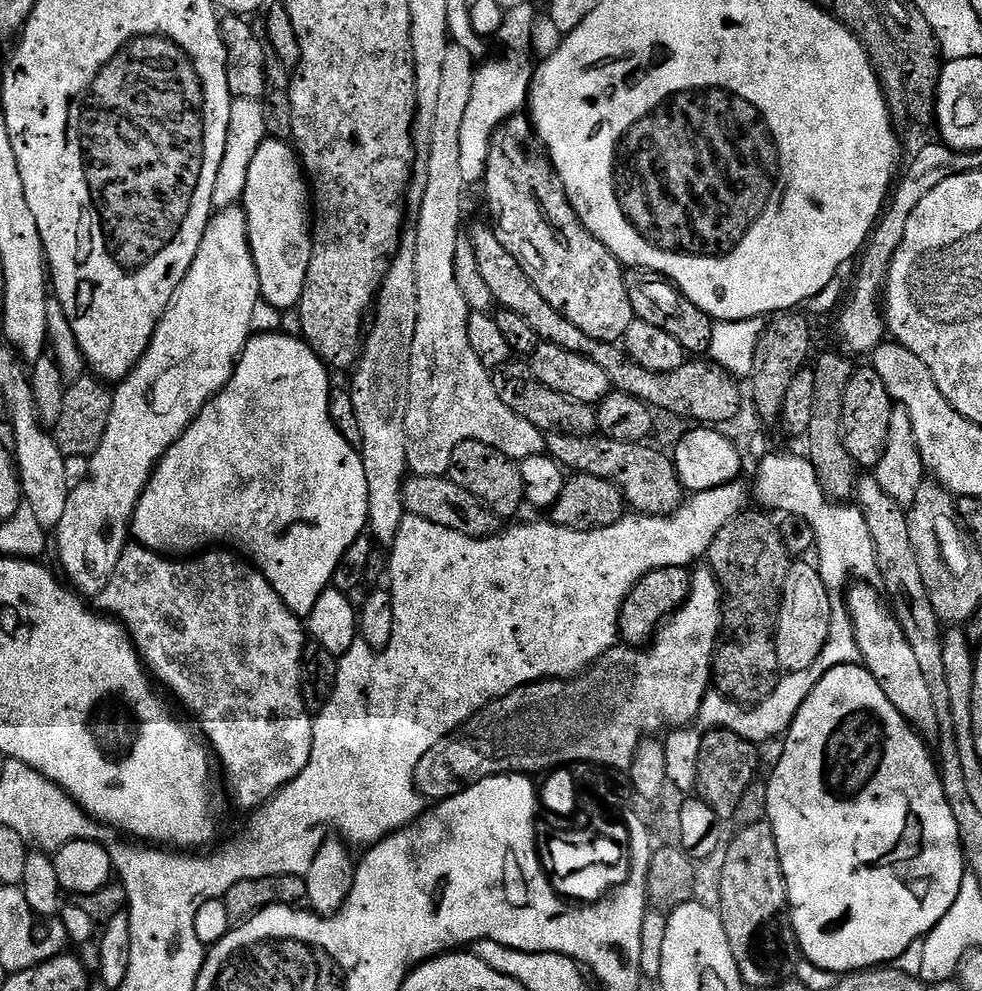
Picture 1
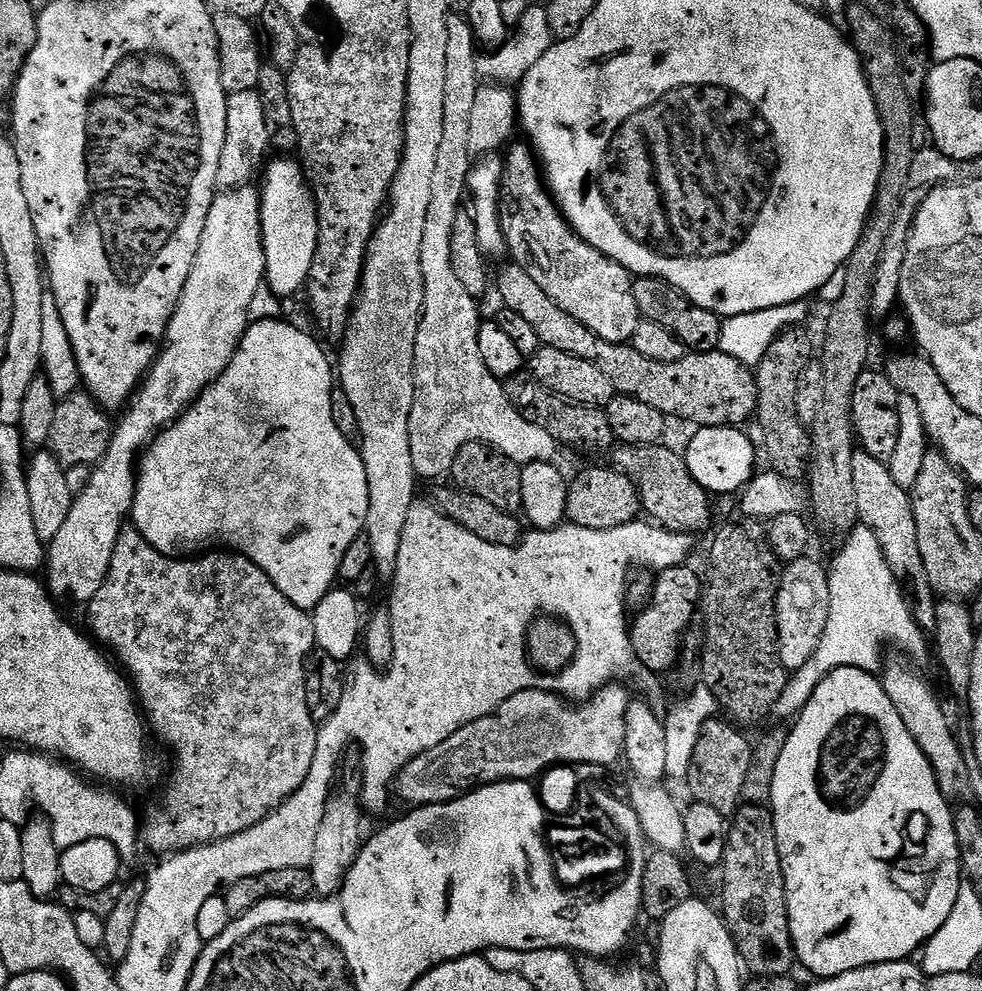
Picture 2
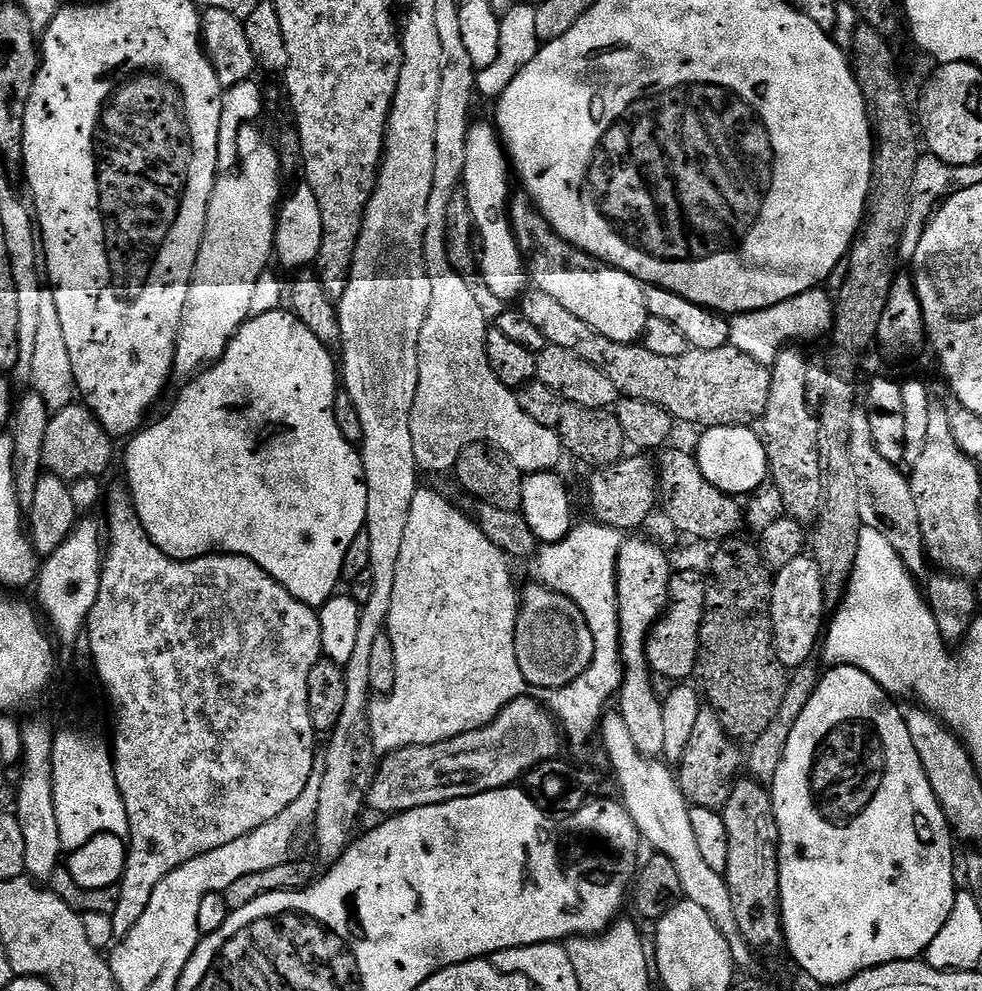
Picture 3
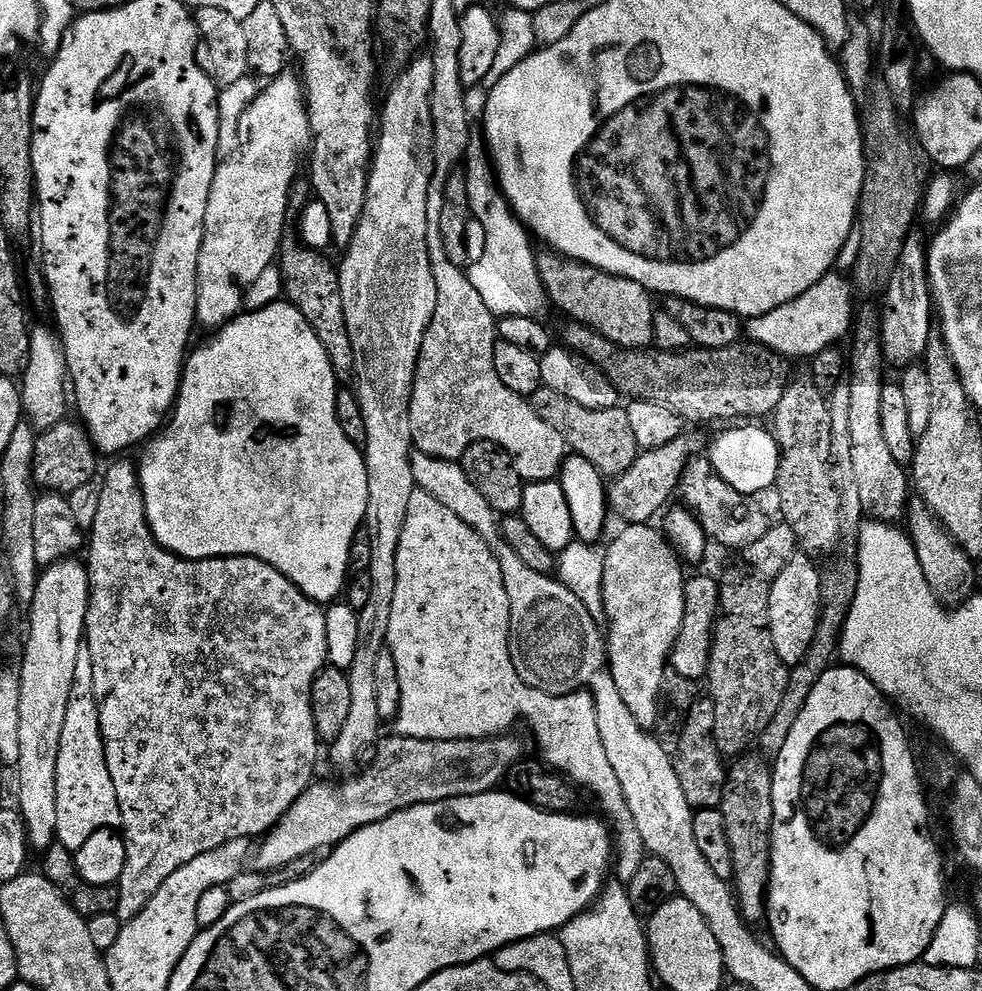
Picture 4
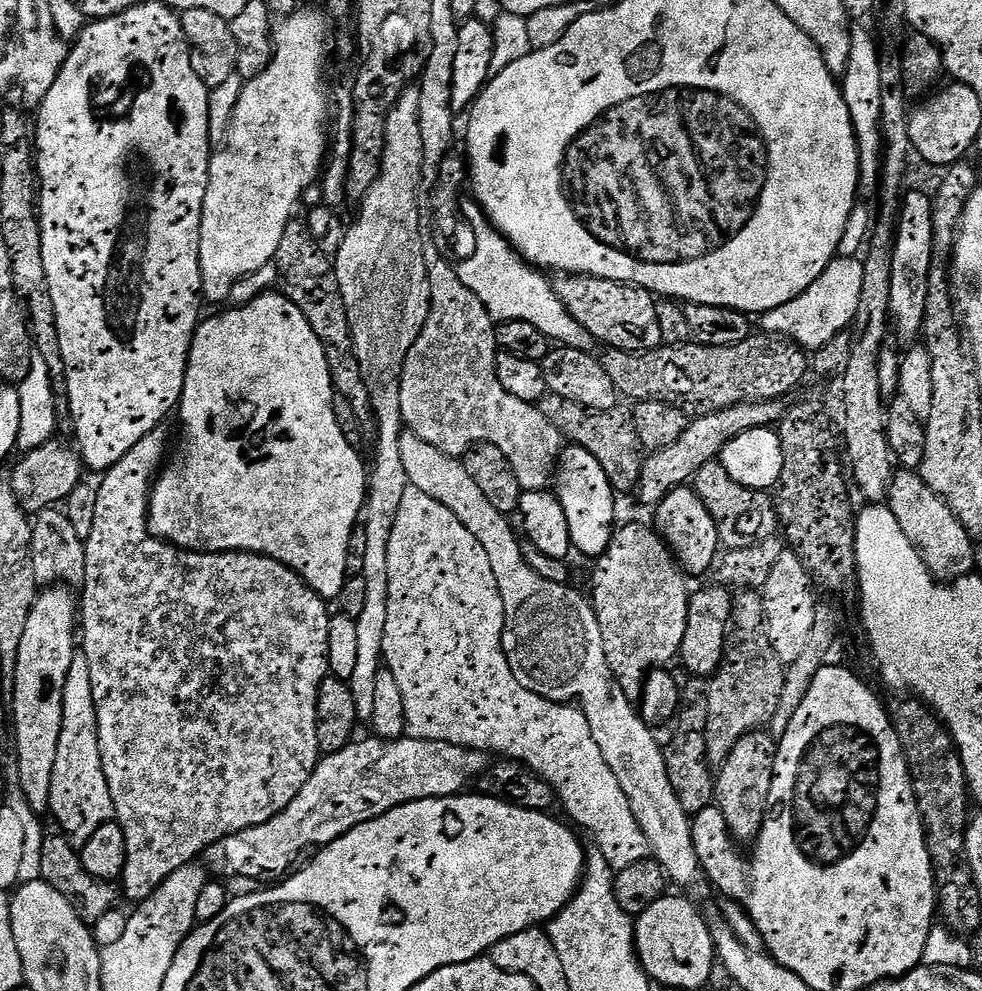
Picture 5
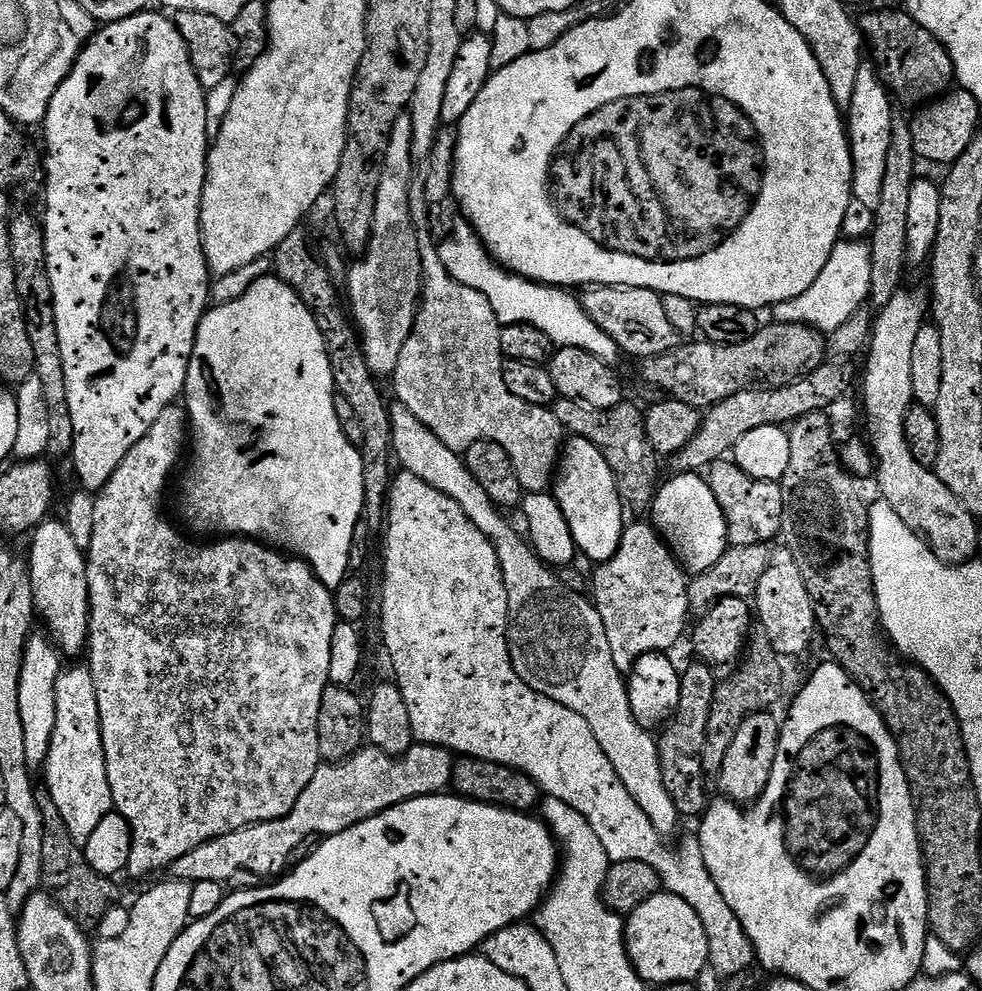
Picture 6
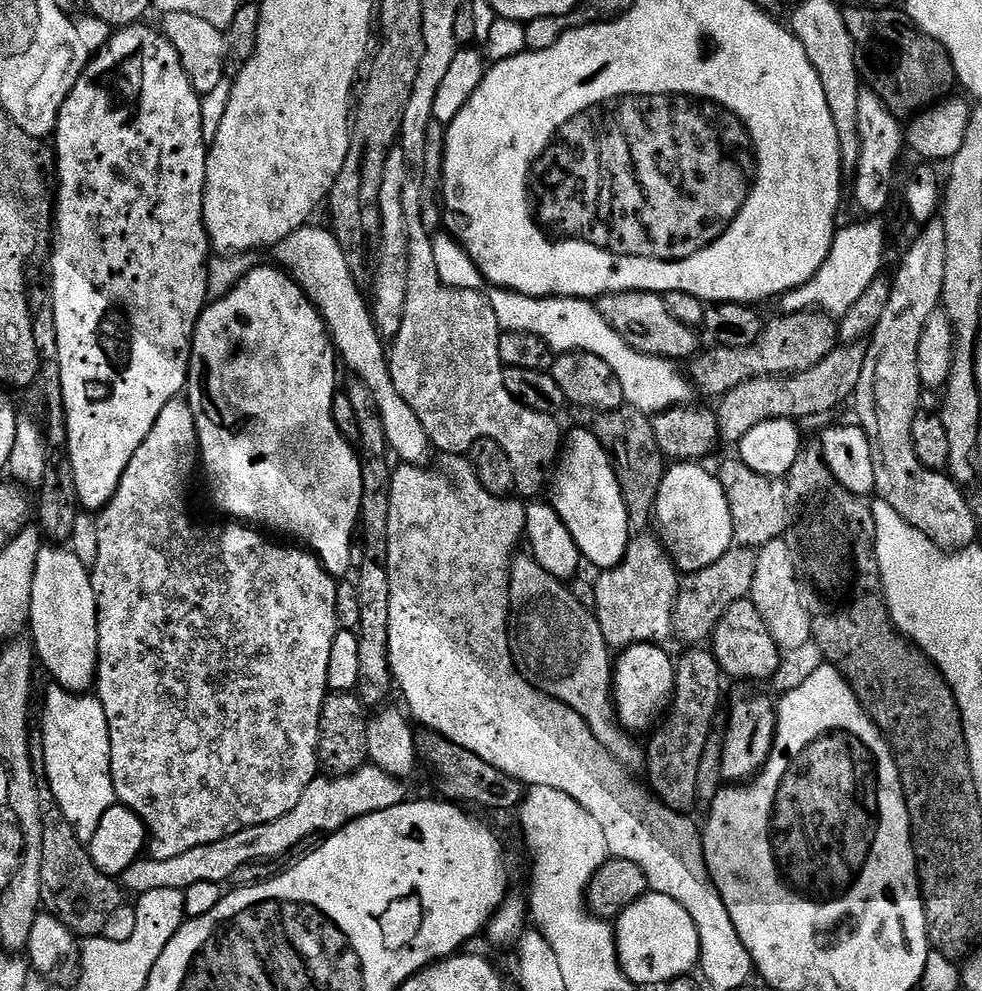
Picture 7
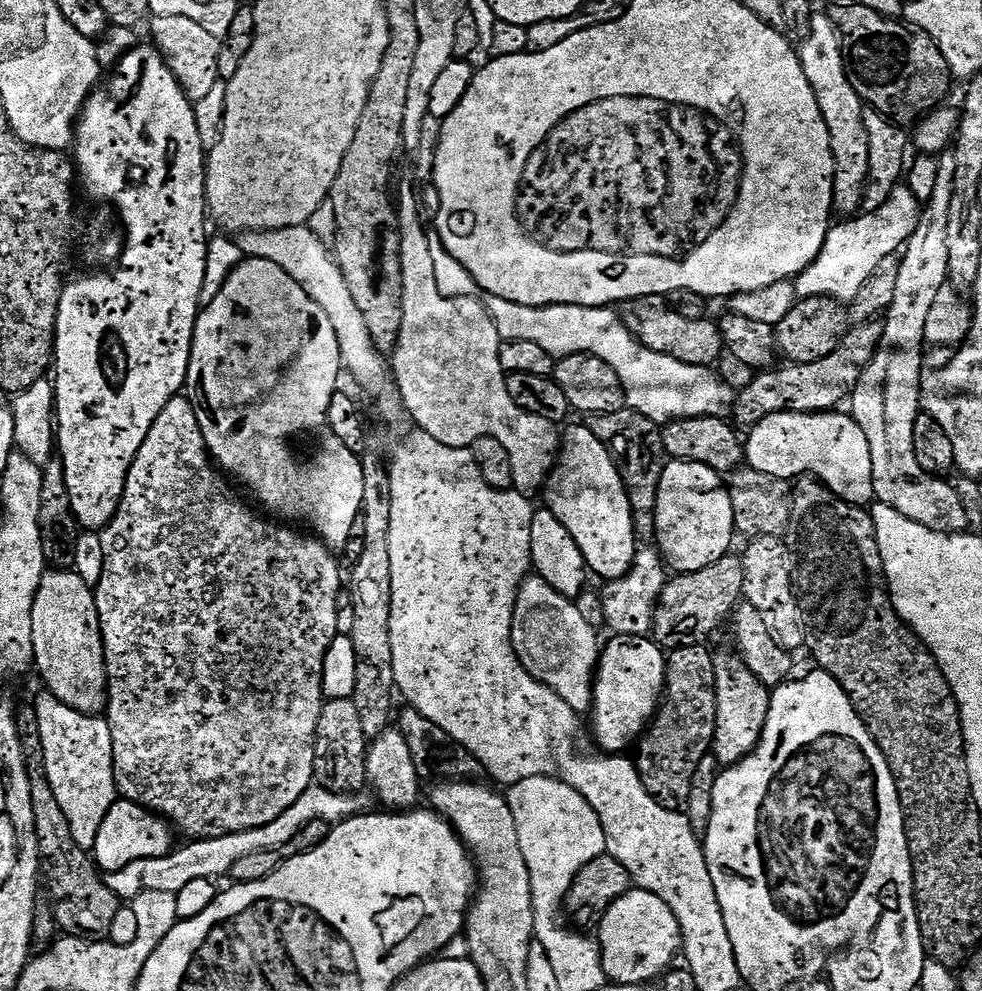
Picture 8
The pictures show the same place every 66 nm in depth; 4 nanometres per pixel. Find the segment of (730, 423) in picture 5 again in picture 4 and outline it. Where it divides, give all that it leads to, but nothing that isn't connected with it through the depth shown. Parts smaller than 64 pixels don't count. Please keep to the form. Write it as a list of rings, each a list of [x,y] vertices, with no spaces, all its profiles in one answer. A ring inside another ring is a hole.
[[[691,434],[674,438],[674,442],[666,446],[658,446],[658,450],[641,451],[636,457],[634,466],[630,466],[630,470],[615,477],[607,485],[606,493],[611,515],[615,519],[617,516],[625,525],[655,521],[655,516],[659,517],[669,507],[668,499],[677,491],[684,467],[696,455],[696,440]]]

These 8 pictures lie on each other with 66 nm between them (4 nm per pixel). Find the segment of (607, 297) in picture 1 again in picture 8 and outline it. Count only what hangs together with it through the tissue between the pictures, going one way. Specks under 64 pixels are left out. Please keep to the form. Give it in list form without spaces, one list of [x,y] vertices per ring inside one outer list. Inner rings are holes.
[[[639,296],[633,300],[623,301],[619,309],[620,319],[650,350],[658,350],[658,354],[666,354],[670,358],[678,358],[690,366],[707,368],[715,365],[720,352],[725,351],[724,335],[720,332],[720,325],[715,319],[682,318],[678,310],[674,310],[667,299],[662,296]]]

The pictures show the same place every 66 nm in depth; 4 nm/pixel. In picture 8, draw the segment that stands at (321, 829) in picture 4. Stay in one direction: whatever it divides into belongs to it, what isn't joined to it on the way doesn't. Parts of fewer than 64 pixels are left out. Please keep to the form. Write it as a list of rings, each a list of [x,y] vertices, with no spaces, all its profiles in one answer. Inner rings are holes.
[[[313,786],[290,806],[290,810],[284,811],[274,822],[266,822],[266,826],[258,826],[254,830],[242,830],[234,834],[226,834],[222,838],[210,838],[209,840],[192,840],[184,842],[181,846],[173,847],[171,852],[158,858],[138,858],[138,862],[130,862],[130,866],[122,866],[122,870],[107,873],[106,879],[110,890],[121,902],[130,902],[138,898],[146,890],[166,890],[177,892],[186,887],[190,882],[198,878],[206,878],[215,881],[216,876],[227,877],[231,873],[234,862],[246,858],[250,854],[259,852],[274,852],[282,850],[298,833],[310,822],[325,820],[329,826],[335,826],[342,820],[348,820],[351,816],[361,815],[368,804],[367,795],[353,794],[351,792],[331,792],[319,786]]]

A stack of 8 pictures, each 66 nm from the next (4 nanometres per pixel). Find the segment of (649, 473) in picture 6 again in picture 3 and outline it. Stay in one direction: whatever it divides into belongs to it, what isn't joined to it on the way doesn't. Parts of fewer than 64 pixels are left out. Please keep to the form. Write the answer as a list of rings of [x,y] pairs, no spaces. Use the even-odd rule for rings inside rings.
[[[533,382],[519,389],[518,397],[522,410],[534,418],[546,430],[554,430],[558,434],[561,449],[565,453],[573,452],[584,464],[592,464],[593,469],[604,468],[608,464],[616,464],[625,455],[626,441],[622,434],[622,426],[618,426],[615,411],[603,408],[587,408],[578,406],[550,390],[545,384]]]

